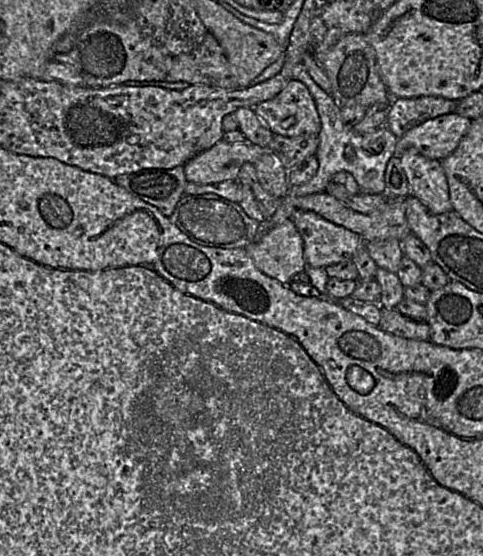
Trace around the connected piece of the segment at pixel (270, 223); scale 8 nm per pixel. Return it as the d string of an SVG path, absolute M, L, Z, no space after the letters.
M303 67L297 69L293 79L302 82L312 95L321 121L321 129L318 134L318 147L315 153L319 166L316 174L307 183L290 186L287 195L281 200L276 212L262 221L262 226L267 226L267 232L288 218L292 218L294 211L293 198L306 196L326 191L331 177L341 171L353 175L360 186L360 193L383 194L385 193L384 174L389 160L395 157L398 138L386 127L381 126L373 132L360 134L354 128L348 128L341 120L341 107L332 95L321 89Z

